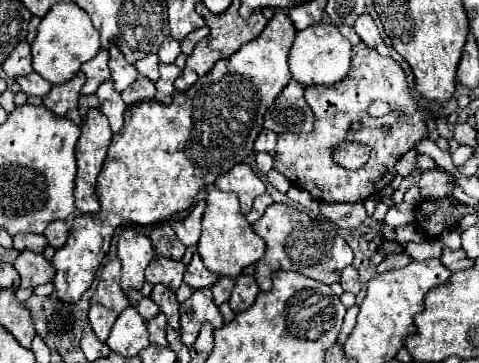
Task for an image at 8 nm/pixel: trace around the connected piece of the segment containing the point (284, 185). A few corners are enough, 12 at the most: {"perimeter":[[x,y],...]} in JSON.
{"perimeter":[[279,172],[267,174],[269,184],[279,192],[287,192],[291,182]]}

